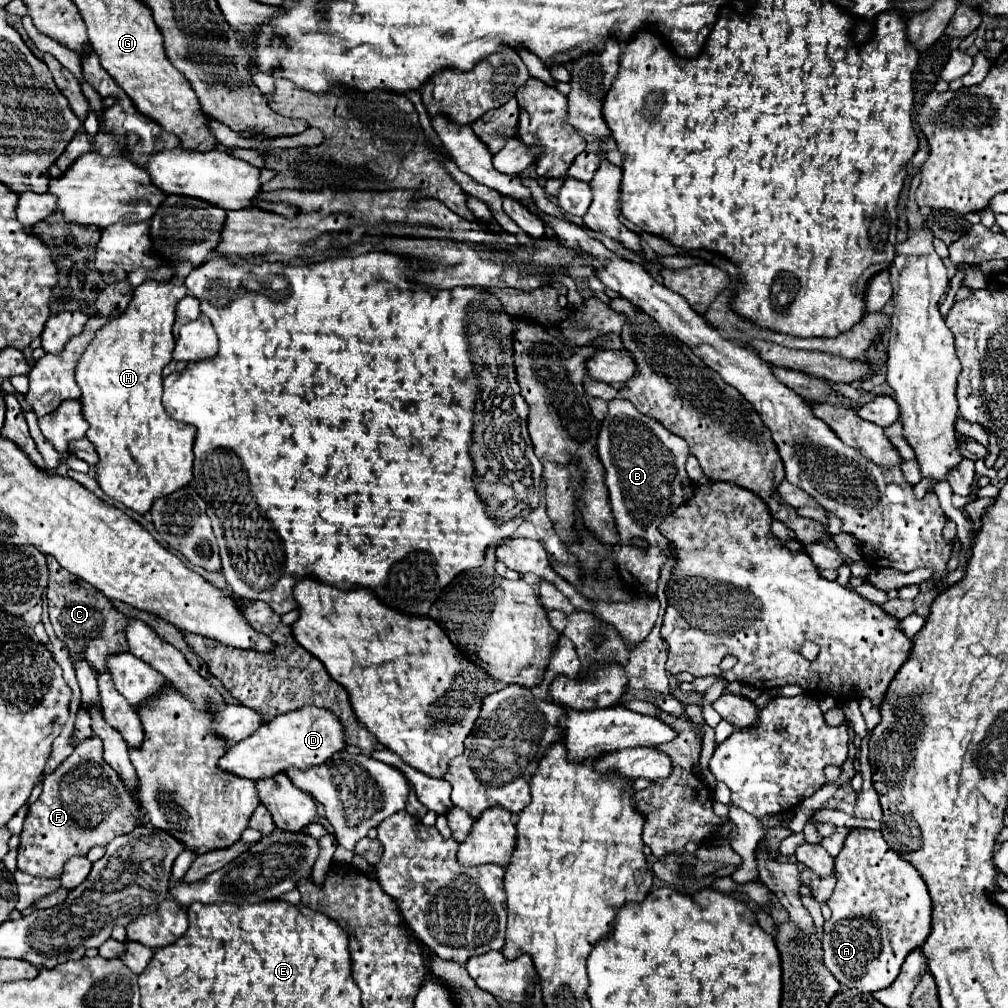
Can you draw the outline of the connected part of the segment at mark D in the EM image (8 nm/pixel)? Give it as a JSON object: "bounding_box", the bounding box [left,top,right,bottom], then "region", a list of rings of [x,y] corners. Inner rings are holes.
{"bounding_box":[218,707,346,779],"region":[[[302,707],[284,713],[280,717],[274,717],[272,721],[266,721],[248,739],[232,745],[218,761],[218,765],[238,777],[262,779],[262,777],[274,777],[276,773],[284,771],[288,765],[306,769],[310,765],[324,763],[344,747],[346,747],[344,725],[342,721],[338,721],[338,717],[332,711],[318,707]]]}

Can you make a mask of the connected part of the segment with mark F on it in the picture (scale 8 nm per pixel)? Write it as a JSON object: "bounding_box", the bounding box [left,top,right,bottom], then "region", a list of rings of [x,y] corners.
{"bounding_box":[18,737,134,879],"region":[[[90,737],[80,741],[74,753],[52,773],[44,779],[40,799],[30,807],[24,829],[20,833],[20,847],[18,847],[18,869],[34,875],[34,877],[50,877],[58,879],[62,875],[64,863],[74,855],[86,855],[94,845],[106,847],[114,837],[130,833],[134,829],[134,801],[130,801],[130,793],[118,777],[106,777],[106,763],[102,759],[102,741],[98,737]]]}

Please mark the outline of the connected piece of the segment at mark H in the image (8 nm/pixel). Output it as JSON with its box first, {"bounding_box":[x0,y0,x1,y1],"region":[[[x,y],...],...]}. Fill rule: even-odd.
{"bounding_box":[75,255,196,513],"region":[[[162,255],[162,263],[166,263],[174,271],[174,277],[170,281],[146,279],[142,285],[138,285],[126,311],[114,317],[96,333],[75,371],[76,383],[82,389],[82,413],[90,425],[86,437],[96,445],[96,451],[100,455],[100,463],[96,465],[96,479],[106,495],[138,513],[150,511],[154,499],[188,485],[192,479],[192,447],[196,431],[192,425],[174,421],[166,413],[162,405],[162,369],[172,359],[172,325],[176,319],[176,305],[182,297],[188,295],[184,277],[194,269],[194,263],[182,257],[172,259],[166,255]]]}

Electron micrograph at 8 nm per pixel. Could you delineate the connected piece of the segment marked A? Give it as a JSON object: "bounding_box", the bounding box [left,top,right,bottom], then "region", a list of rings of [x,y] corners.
{"bounding_box":[824,829,932,993],"region":[[[854,829],[848,833],[842,851],[836,857],[838,883],[828,899],[832,917],[824,923],[824,965],[846,987],[854,987],[862,993],[874,993],[886,989],[900,973],[906,955],[920,947],[930,933],[932,903],[922,875],[904,861],[896,851],[888,847],[880,831]]]}

